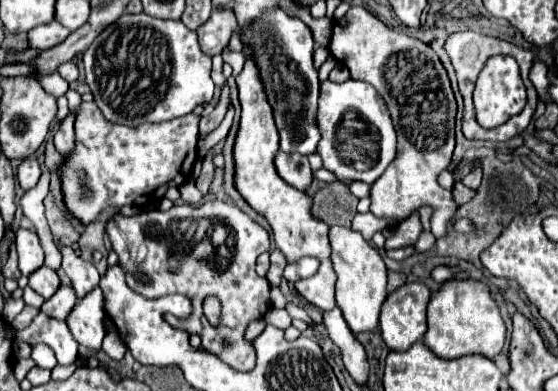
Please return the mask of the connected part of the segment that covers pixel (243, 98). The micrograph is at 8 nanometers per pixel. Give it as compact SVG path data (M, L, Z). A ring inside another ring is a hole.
M243 45L243 53L247 57L243 71L237 75L237 87L239 87L239 101L241 101L241 123L239 133L235 139L233 155L235 155L235 185L239 193L247 199L247 203L267 217L275 245L285 253L287 259L301 259L301 257L317 257L321 261L319 271L313 277L301 279L295 283L295 289L315 307L322 311L329 311L335 307L335 271L331 263L331 245L329 245L329 225L315 219L311 215L311 197L305 191L299 191L291 185L287 185L275 171L273 157L279 151L279 133L273 121L273 111L267 101L267 93L255 63L255 57L251 55L251 47Z

